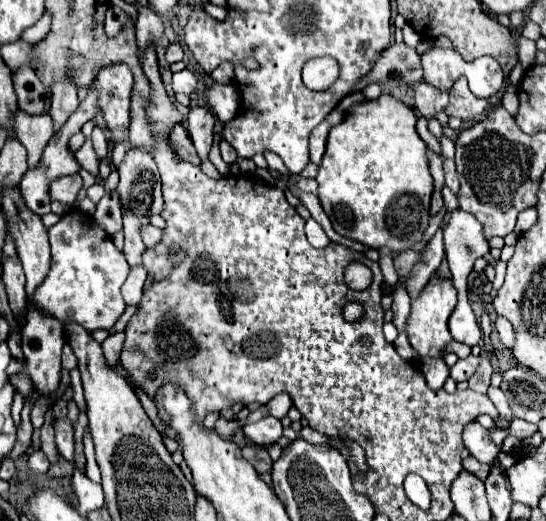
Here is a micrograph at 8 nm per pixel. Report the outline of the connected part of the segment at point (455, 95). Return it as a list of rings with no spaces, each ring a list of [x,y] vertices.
[[[458,78],[454,82],[454,86],[450,88],[450,104],[448,108],[444,110],[448,116],[456,116],[460,118],[462,122],[478,122],[488,108],[496,106],[498,98],[502,96],[502,92],[490,100],[476,100],[472,96],[472,92],[468,90],[468,84],[466,84],[466,78]]]

